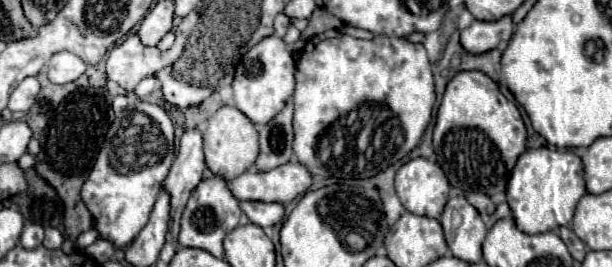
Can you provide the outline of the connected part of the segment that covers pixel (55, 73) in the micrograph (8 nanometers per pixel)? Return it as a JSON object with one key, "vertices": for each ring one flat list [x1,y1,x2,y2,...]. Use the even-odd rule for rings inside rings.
{"vertices":[[57,52,47,64,47,78,53,84,67,84,77,80,85,72,85,62,71,52]]}

